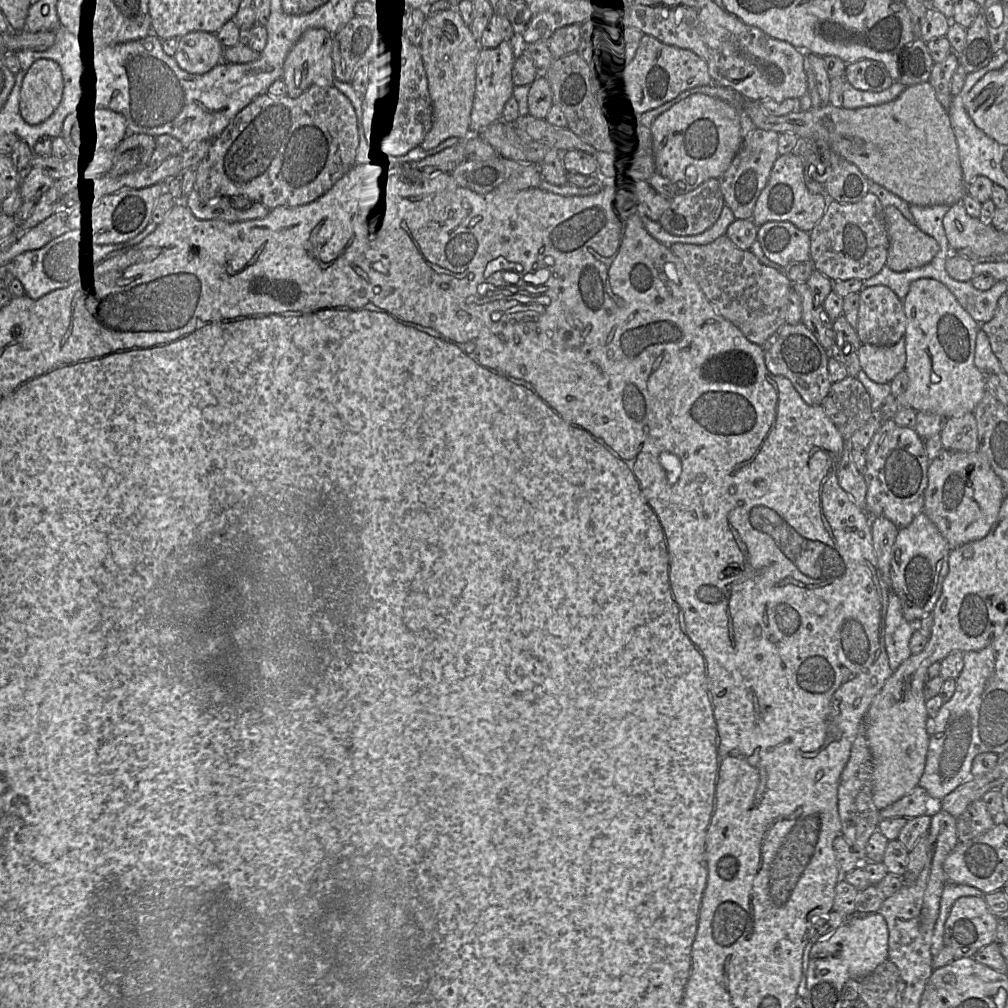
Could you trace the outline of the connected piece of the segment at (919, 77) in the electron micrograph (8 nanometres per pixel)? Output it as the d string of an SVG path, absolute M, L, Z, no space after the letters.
M916 37L907 43L899 56L898 81L902 80L906 85L928 82L934 61L929 54L926 42Z

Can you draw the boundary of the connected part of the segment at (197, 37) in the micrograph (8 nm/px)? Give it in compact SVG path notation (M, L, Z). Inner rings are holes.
M194 31L181 37L174 57L183 70L204 74L224 61L224 50L216 33Z

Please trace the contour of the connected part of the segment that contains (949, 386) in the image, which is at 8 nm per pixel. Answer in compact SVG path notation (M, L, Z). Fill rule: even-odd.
M932 278L913 281L903 299L903 306L907 318L904 341L905 371L909 384L903 394L888 396L876 414L886 421L892 419L901 408L912 408L916 412L925 411L947 418L973 413L987 391L987 375L974 363L980 324L962 307L946 285Z

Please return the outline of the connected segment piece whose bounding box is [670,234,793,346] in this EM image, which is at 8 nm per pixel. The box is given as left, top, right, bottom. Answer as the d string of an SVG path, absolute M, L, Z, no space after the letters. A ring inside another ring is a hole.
M726 234L708 244L674 243L670 248L716 311L739 328L752 343L762 346L779 327L787 323L789 293L793 283L786 274L764 265L750 249L738 248Z

